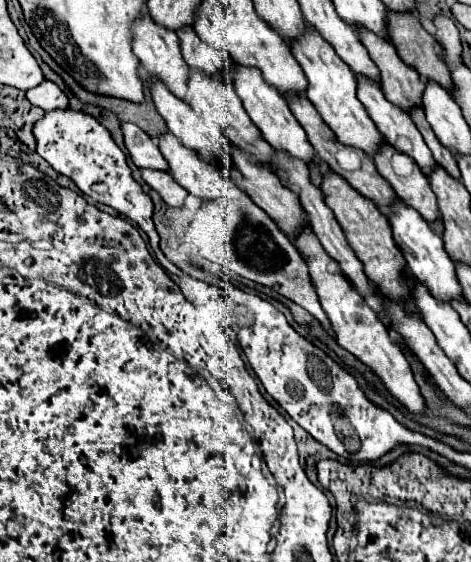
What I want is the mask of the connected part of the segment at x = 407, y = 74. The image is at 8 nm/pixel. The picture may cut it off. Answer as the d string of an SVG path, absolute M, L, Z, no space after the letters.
M357 27L357 35L361 43L367 47L371 61L377 65L381 75L381 89L391 103L397 103L405 111L411 109L411 103L419 103L419 95L423 93L421 75L415 67L403 63L393 43L367 31L365 27Z

